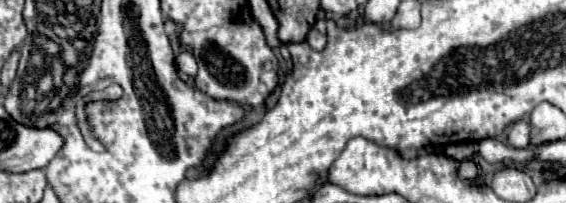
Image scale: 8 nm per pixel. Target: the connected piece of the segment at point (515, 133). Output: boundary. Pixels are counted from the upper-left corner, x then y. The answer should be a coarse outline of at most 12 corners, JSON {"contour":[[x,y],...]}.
{"contour":[[529,122],[511,126],[507,142],[515,148],[529,146]]}

